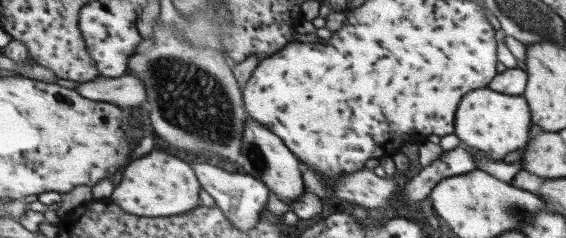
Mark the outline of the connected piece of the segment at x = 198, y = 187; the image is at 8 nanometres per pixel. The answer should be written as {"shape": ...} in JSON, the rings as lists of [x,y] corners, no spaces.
{"shape":[[[155,150],[149,156],[135,160],[125,170],[123,182],[113,192],[113,202],[119,204],[123,210],[131,212],[131,215],[171,218],[190,214],[200,208],[203,189],[195,170],[187,162],[161,150]]]}

